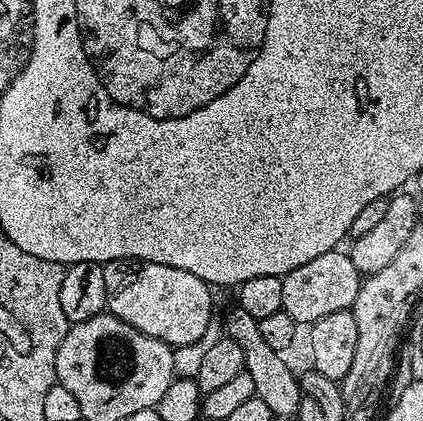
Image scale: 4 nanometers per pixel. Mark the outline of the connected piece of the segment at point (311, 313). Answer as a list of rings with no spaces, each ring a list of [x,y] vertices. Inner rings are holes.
[[[336,248],[316,256],[301,264],[301,268],[293,268],[282,275],[281,304],[286,314],[293,316],[296,324],[310,324],[321,320],[321,316],[333,316],[333,312],[350,310],[357,300],[361,275],[353,264],[350,253]]]

